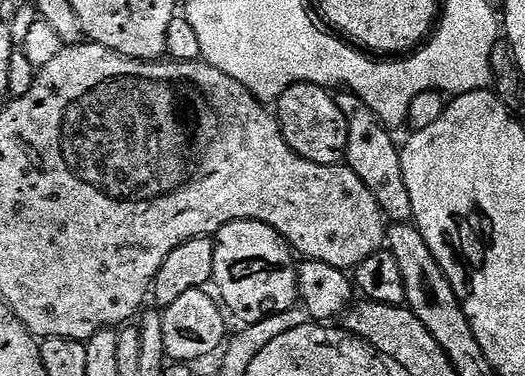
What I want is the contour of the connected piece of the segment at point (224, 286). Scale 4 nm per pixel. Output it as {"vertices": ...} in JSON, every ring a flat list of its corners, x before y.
{"vertices":[[235,219,219,227,212,244,211,282,216,283,217,292,215,291,215,294,218,296,223,310,231,318,233,315,238,321,237,324,240,325,257,323,270,315,287,312,288,306,291,303,295,304,298,299,296,272,292,259,294,260,293,252,286,246,279,233,271,231,264,223,249,219]]}

